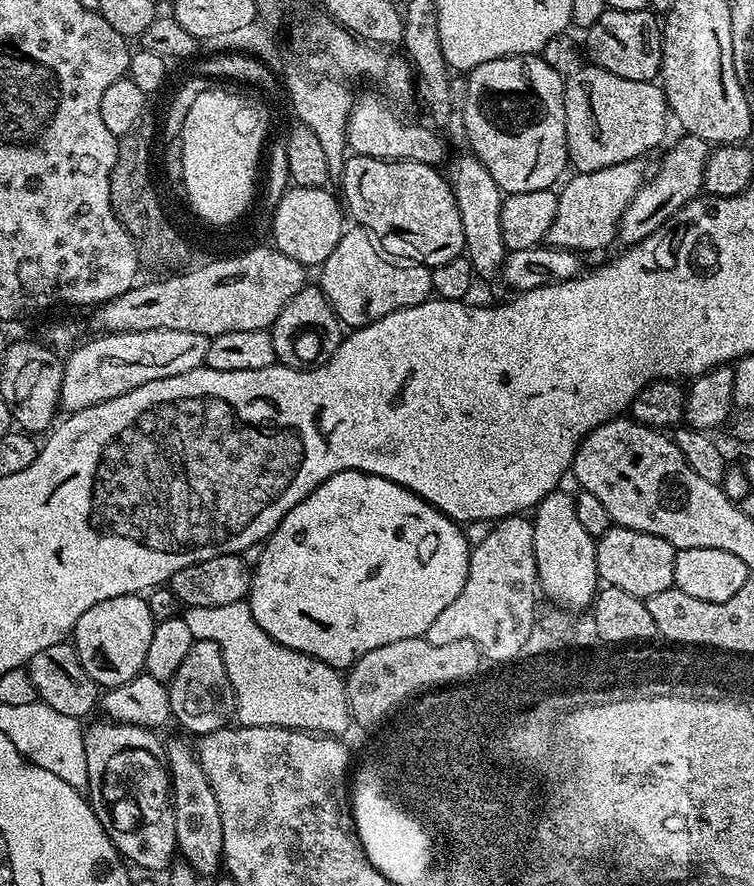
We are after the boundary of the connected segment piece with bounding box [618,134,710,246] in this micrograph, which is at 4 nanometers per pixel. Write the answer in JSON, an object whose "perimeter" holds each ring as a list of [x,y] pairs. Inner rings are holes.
{"perimeter":[[[681,135],[681,140],[669,150],[660,164],[660,169],[651,178],[645,179],[643,186],[634,194],[630,206],[620,219],[618,240],[621,245],[631,246],[650,238],[671,218],[675,212],[682,210],[691,200],[701,195],[704,187],[704,171],[708,161],[710,144],[700,137]]]}

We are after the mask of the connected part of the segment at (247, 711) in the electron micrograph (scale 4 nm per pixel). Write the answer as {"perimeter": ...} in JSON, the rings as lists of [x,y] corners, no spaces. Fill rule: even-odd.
{"perimeter":[[[244,600],[230,606],[185,607],[182,619],[193,640],[218,642],[236,695],[235,719],[243,727],[296,728],[299,732],[340,738],[345,735],[348,724],[353,723],[345,677],[318,658],[274,642],[274,638],[254,622],[254,614]]]}

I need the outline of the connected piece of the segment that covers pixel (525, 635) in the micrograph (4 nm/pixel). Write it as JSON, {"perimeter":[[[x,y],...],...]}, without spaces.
{"perimeter":[[[527,515],[505,516],[491,525],[480,541],[473,543],[468,558],[468,577],[462,594],[434,618],[423,639],[434,646],[447,646],[450,642],[469,640],[480,648],[485,661],[510,660],[529,646],[538,617],[538,581],[534,558],[534,530]]]}

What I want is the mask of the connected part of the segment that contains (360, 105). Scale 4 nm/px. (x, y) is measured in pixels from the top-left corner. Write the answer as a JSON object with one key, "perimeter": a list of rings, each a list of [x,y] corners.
{"perimeter":[[[357,95],[355,97],[352,113],[348,115],[349,149],[357,156],[369,156],[379,160],[422,162],[440,166],[440,163],[448,156],[448,148],[435,136],[436,132],[431,127],[423,128],[420,124],[411,124],[410,121],[403,120],[391,108],[393,105],[387,99],[377,96]]]}

